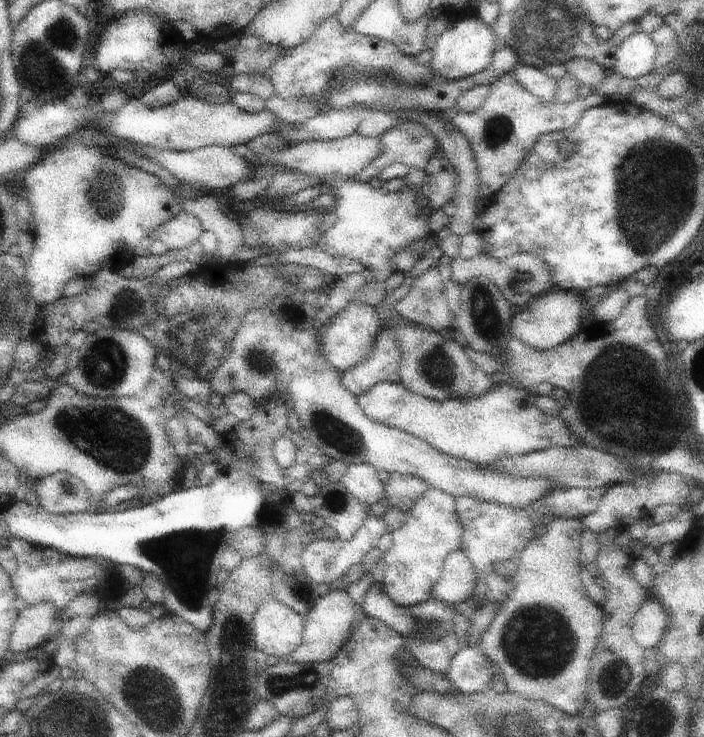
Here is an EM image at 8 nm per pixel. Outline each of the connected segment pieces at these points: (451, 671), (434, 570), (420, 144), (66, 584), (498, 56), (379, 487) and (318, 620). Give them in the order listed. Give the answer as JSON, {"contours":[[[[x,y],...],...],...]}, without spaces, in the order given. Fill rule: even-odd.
{"contours":[[[[459,648],[447,668],[447,680],[453,688],[465,694],[485,694],[485,690],[491,688],[491,676],[491,662],[485,658],[481,648]]],[[[429,490],[409,510],[407,520],[395,532],[391,532],[391,546],[383,556],[383,582],[381,588],[391,602],[397,606],[417,606],[431,598],[431,590],[441,576],[443,558],[451,550],[461,550],[461,524],[455,514],[455,502],[449,494]]],[[[401,120],[397,126],[391,130],[383,132],[377,136],[381,142],[381,154],[367,166],[363,168],[355,180],[359,182],[371,182],[373,178],[379,178],[379,174],[391,164],[391,162],[401,162],[407,168],[417,168],[425,172],[425,166],[429,158],[441,150],[439,142],[431,136],[427,128],[413,120]]],[[[9,538],[7,546],[13,552],[15,562],[17,562],[17,570],[11,576],[11,584],[13,584],[15,596],[23,598],[25,604],[53,602],[57,610],[65,610],[71,602],[75,602],[87,590],[101,588],[101,584],[107,582],[109,578],[107,570],[113,570],[113,564],[99,564],[93,558],[73,558],[53,548],[33,546],[17,538]]],[[[327,16],[323,18],[323,22],[315,28],[315,32],[299,46],[295,46],[287,56],[283,54],[281,60],[277,60],[271,70],[269,70],[269,80],[273,84],[273,90],[275,90],[275,96],[279,96],[281,100],[291,100],[291,98],[301,98],[301,96],[307,96],[307,98],[327,98],[327,112],[331,110],[353,110],[357,108],[361,114],[369,114],[369,112],[377,112],[377,110],[383,110],[385,108],[391,108],[391,110],[397,110],[399,112],[417,112],[417,110],[423,110],[423,112],[443,112],[443,114],[449,114],[453,112],[457,100],[461,94],[465,94],[469,88],[473,86],[481,86],[481,84],[495,84],[495,80],[503,74],[513,74],[517,68],[519,68],[521,60],[517,56],[517,52],[513,50],[513,46],[505,46],[505,48],[497,48],[495,54],[493,54],[493,62],[483,70],[483,72],[477,72],[473,76],[463,76],[459,80],[445,80],[445,78],[439,78],[437,74],[431,72],[429,66],[423,66],[423,64],[417,64],[415,56],[407,56],[407,54],[401,54],[391,42],[387,40],[379,40],[379,38],[367,38],[367,36],[361,36],[353,30],[345,30],[341,28],[339,20],[333,18],[333,16]]],[[[349,464],[339,482],[357,502],[363,502],[365,506],[377,504],[385,498],[385,486],[379,482],[375,468],[369,464]]],[[[329,590],[329,594],[317,598],[311,612],[303,618],[303,636],[301,644],[285,656],[285,660],[297,662],[297,664],[313,664],[313,662],[327,662],[337,656],[339,650],[345,648],[345,642],[351,638],[353,628],[357,626],[357,614],[359,608],[349,598],[347,590]]]]}

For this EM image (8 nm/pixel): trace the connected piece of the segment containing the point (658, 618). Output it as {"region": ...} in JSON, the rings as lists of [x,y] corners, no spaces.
{"region":[[[647,598],[639,606],[639,610],[631,622],[631,632],[633,632],[635,644],[641,646],[643,650],[655,648],[657,652],[661,652],[661,644],[663,644],[667,628],[669,628],[667,614],[669,612],[663,608],[659,598]]]}

